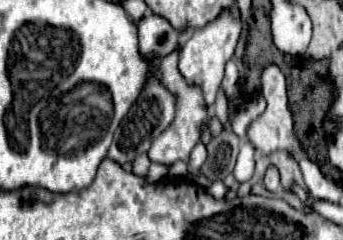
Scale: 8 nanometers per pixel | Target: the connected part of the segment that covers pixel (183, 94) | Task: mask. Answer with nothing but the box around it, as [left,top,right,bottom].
[148,50,208,165]

